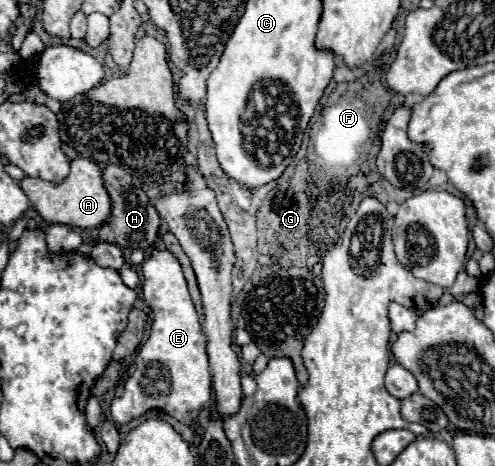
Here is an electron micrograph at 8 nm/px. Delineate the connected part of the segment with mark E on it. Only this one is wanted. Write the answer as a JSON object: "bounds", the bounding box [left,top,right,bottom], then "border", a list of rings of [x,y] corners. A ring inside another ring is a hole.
{"bounds":[111,250,211,426],"border":[[[153,250],[141,266],[141,292],[155,312],[151,334],[137,352],[137,370],[125,382],[125,394],[111,402],[117,424],[129,424],[149,410],[163,410],[189,426],[211,400],[211,372],[205,352],[205,334],[191,302],[179,260],[169,250]]]}

